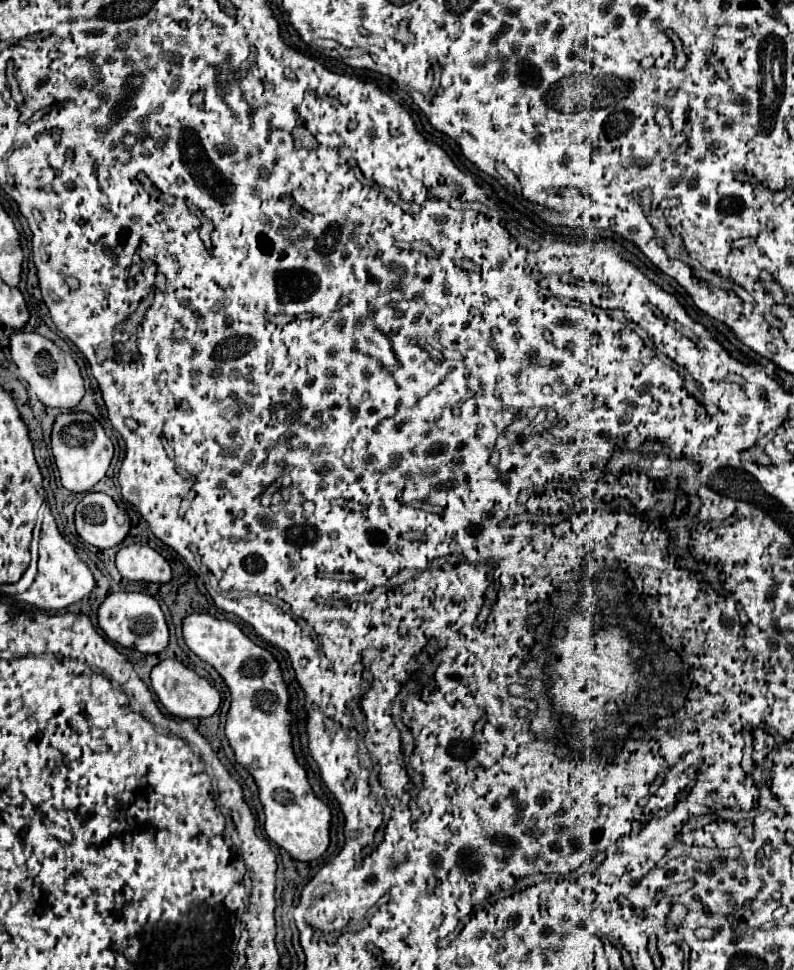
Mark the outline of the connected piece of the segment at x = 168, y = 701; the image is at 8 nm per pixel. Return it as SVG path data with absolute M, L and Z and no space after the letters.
M161 660L153 670L151 670L151 688L155 692L155 696L159 698L159 702L165 706L165 710L177 718L183 720L191 720L191 718L207 718L211 716L219 704L221 704L221 696L219 692L199 674L195 674L193 670L189 670L187 666L183 666L177 660Z

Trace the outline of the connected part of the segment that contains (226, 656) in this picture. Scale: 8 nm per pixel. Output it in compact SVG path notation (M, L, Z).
M193 612L183 618L183 640L195 656L221 674L229 688L231 706L225 722L225 736L235 760L249 770L257 784L267 836L295 860L307 862L319 858L329 844L331 812L319 798L315 798L305 770L293 758L289 734L293 716L287 712L289 694L277 660L265 648L253 644L239 626L229 620L217 620L209 614Z

